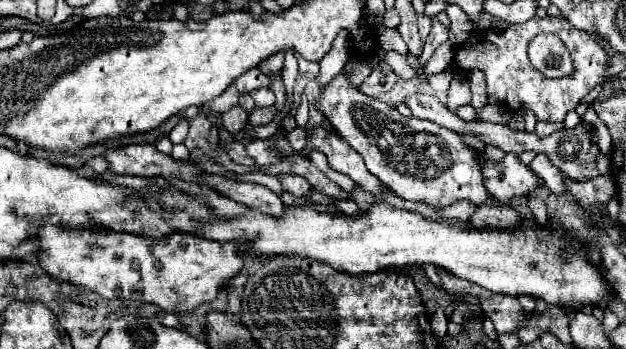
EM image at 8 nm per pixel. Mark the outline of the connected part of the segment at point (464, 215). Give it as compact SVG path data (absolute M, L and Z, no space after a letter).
M457 201L457 205L453 205L449 209L439 209L439 213L445 219L459 219L461 223L467 223L475 209L477 209L477 205L469 205L469 201Z

